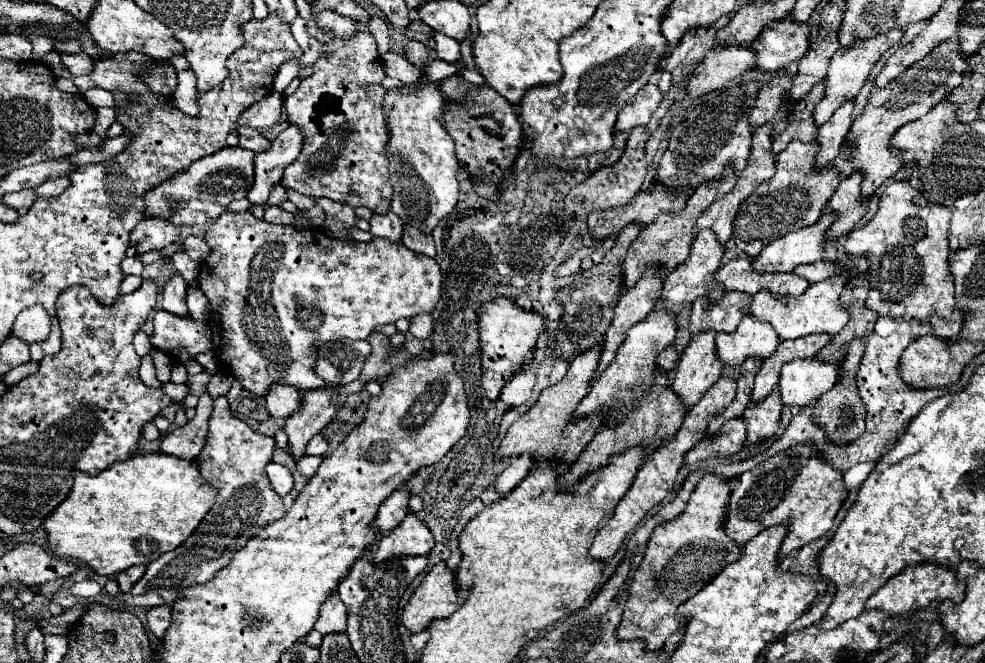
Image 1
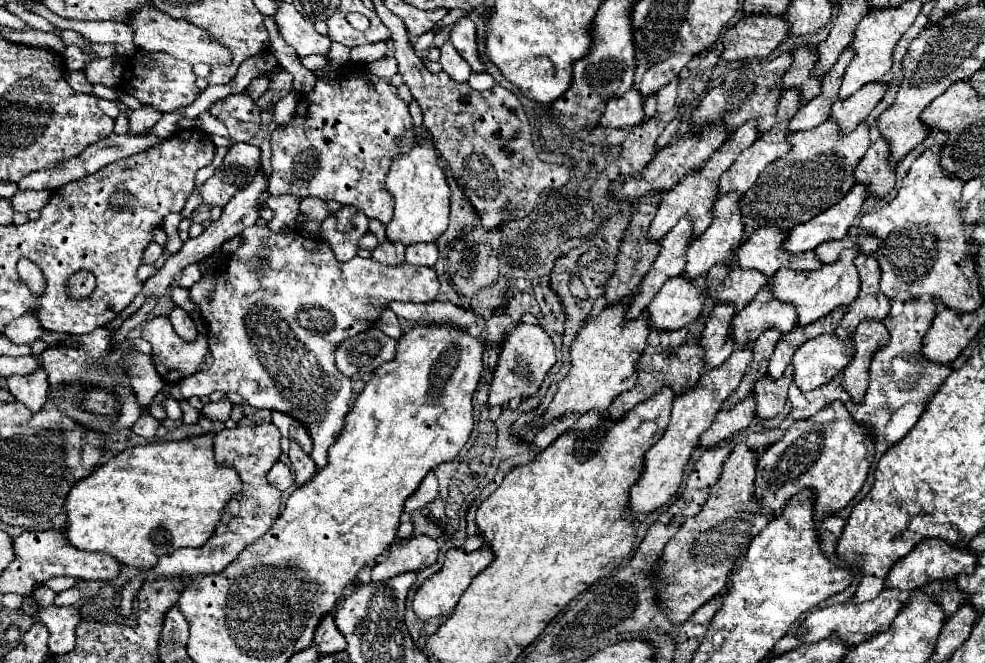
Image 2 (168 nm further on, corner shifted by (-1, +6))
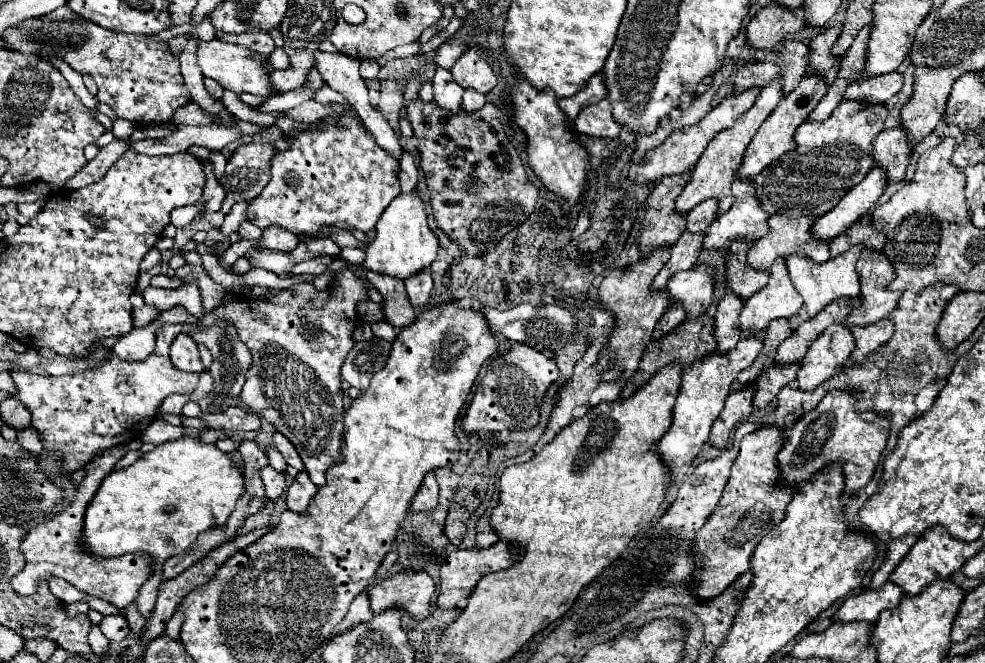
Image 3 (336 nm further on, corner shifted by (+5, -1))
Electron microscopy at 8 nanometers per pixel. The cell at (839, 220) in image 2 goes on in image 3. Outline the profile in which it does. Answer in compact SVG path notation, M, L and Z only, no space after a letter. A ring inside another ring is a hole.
M874 166L868 176L864 178L864 184L858 184L828 216L820 216L820 220L814 220L812 224L812 240L832 240L840 236L844 230L848 230L852 224L856 224L868 210L878 202L886 188L884 170Z

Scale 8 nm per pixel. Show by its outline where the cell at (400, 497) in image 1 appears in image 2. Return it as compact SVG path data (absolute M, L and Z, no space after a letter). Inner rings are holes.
M430 471L430 473L426 475L426 479L420 483L420 487L416 489L416 493L410 497L410 501L406 501L404 513L410 515L412 511L428 505L430 501L434 501L434 499L438 497L438 491L440 491L440 489L438 489L438 479L436 479L434 471Z

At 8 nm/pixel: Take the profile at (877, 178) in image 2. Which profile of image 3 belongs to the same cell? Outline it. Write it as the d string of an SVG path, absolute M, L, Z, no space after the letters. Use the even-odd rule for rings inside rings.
M900 128L882 130L872 144L874 164L886 172L888 184L896 184L904 180L910 154L912 150L904 140L904 130Z

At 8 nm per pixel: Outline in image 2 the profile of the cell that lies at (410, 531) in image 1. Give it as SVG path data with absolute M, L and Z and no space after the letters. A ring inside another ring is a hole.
M426 535L410 537L406 541L396 539L390 547L388 557L372 567L372 581L388 581L398 573L422 571L434 565L438 559L438 545Z

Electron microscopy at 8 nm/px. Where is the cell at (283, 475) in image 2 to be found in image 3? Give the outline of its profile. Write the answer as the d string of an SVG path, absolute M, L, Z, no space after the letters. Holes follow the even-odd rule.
M264 466L264 468L260 470L260 478L262 478L262 482L264 482L264 490L266 490L266 496L268 496L270 500L276 500L276 498L282 496L282 492L286 490L286 478L284 478L284 474L276 472L276 470L270 468L270 466Z

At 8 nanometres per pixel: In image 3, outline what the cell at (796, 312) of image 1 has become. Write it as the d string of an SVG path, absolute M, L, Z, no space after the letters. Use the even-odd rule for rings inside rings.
M862 244L852 246L848 252L830 258L824 264L812 264L812 260L804 260L804 256L788 256L786 258L786 268L790 274L790 280L796 288L796 292L804 298L804 308L808 318L814 318L818 312L822 312L830 302L840 300L840 298L856 298L860 294L860 282L858 282L858 274L854 270L856 260L862 252Z

